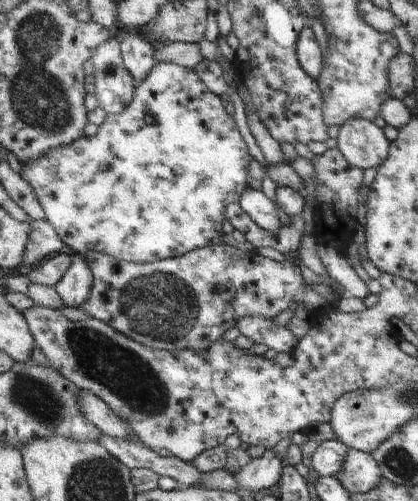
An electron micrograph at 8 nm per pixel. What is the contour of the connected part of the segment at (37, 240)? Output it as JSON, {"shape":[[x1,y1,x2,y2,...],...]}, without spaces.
{"shape":[[46,219,46,221,32,221,32,235,30,235,30,243,26,249,26,259,24,265,32,265,36,267,38,263,46,261,48,257,54,255,64,255,64,251,68,255,74,255,76,251,72,247,68,247,62,237,58,235,58,229]]}

